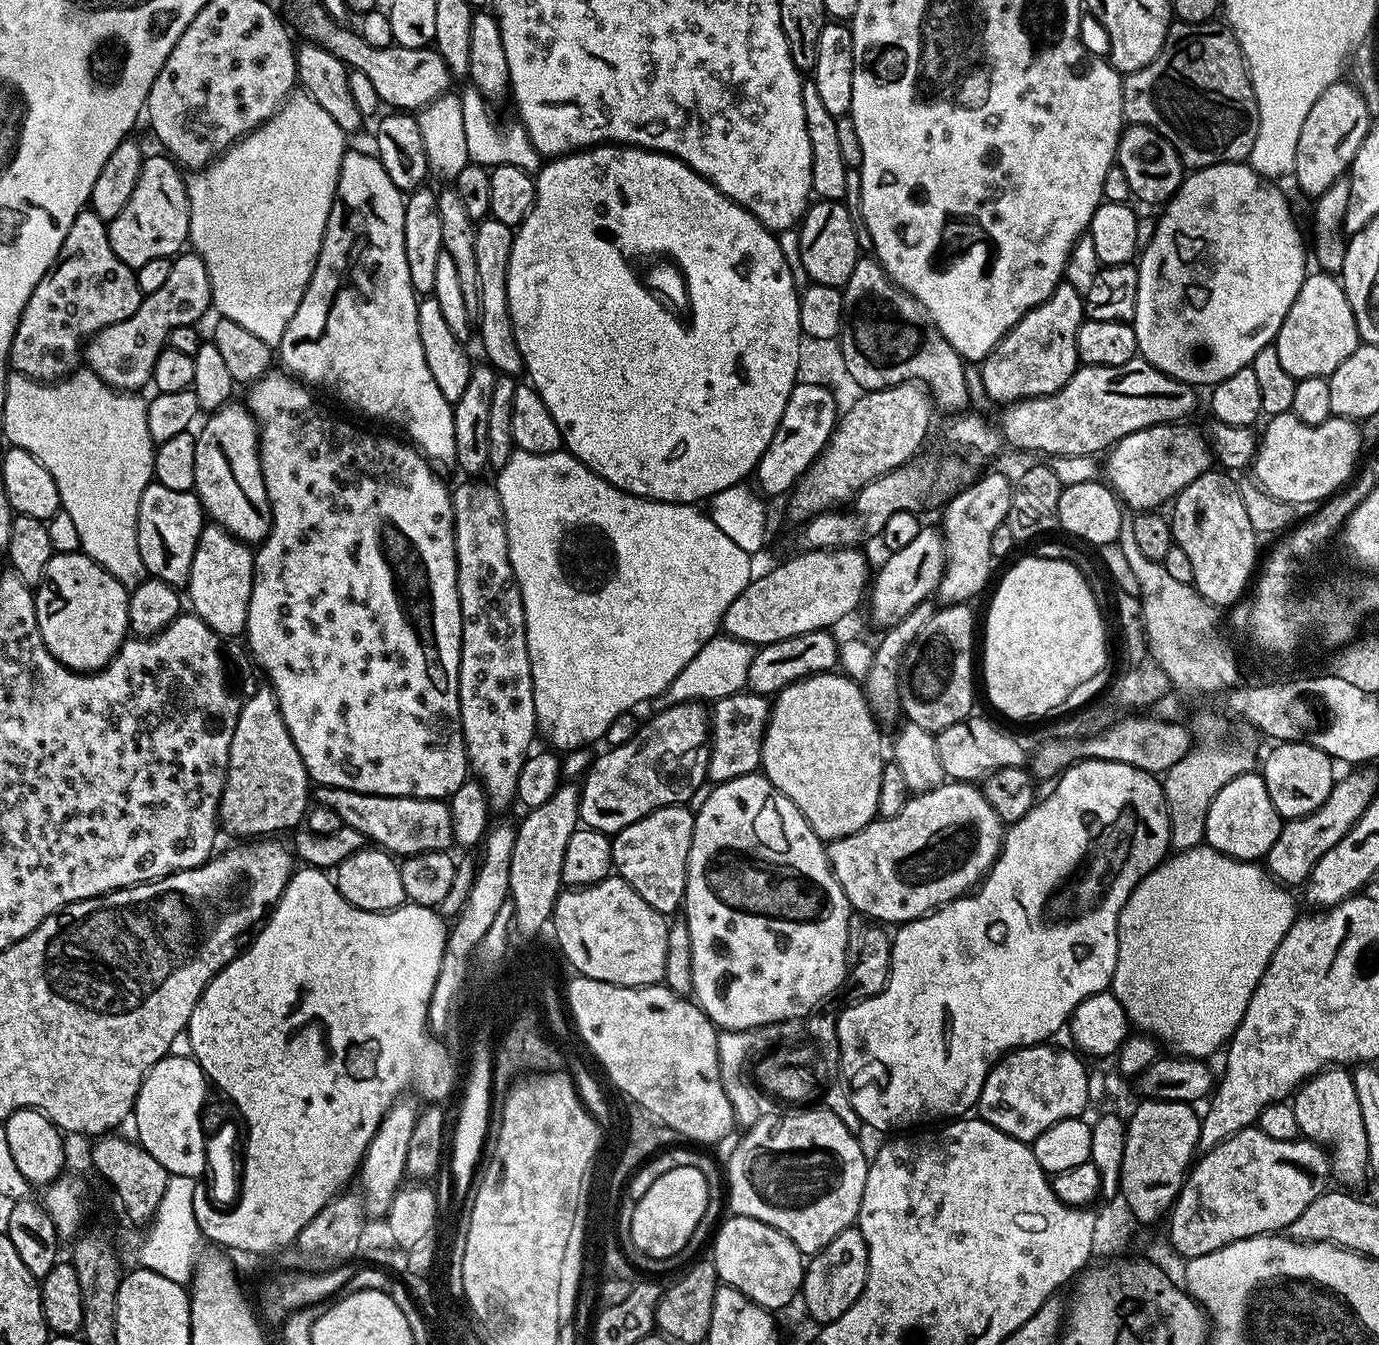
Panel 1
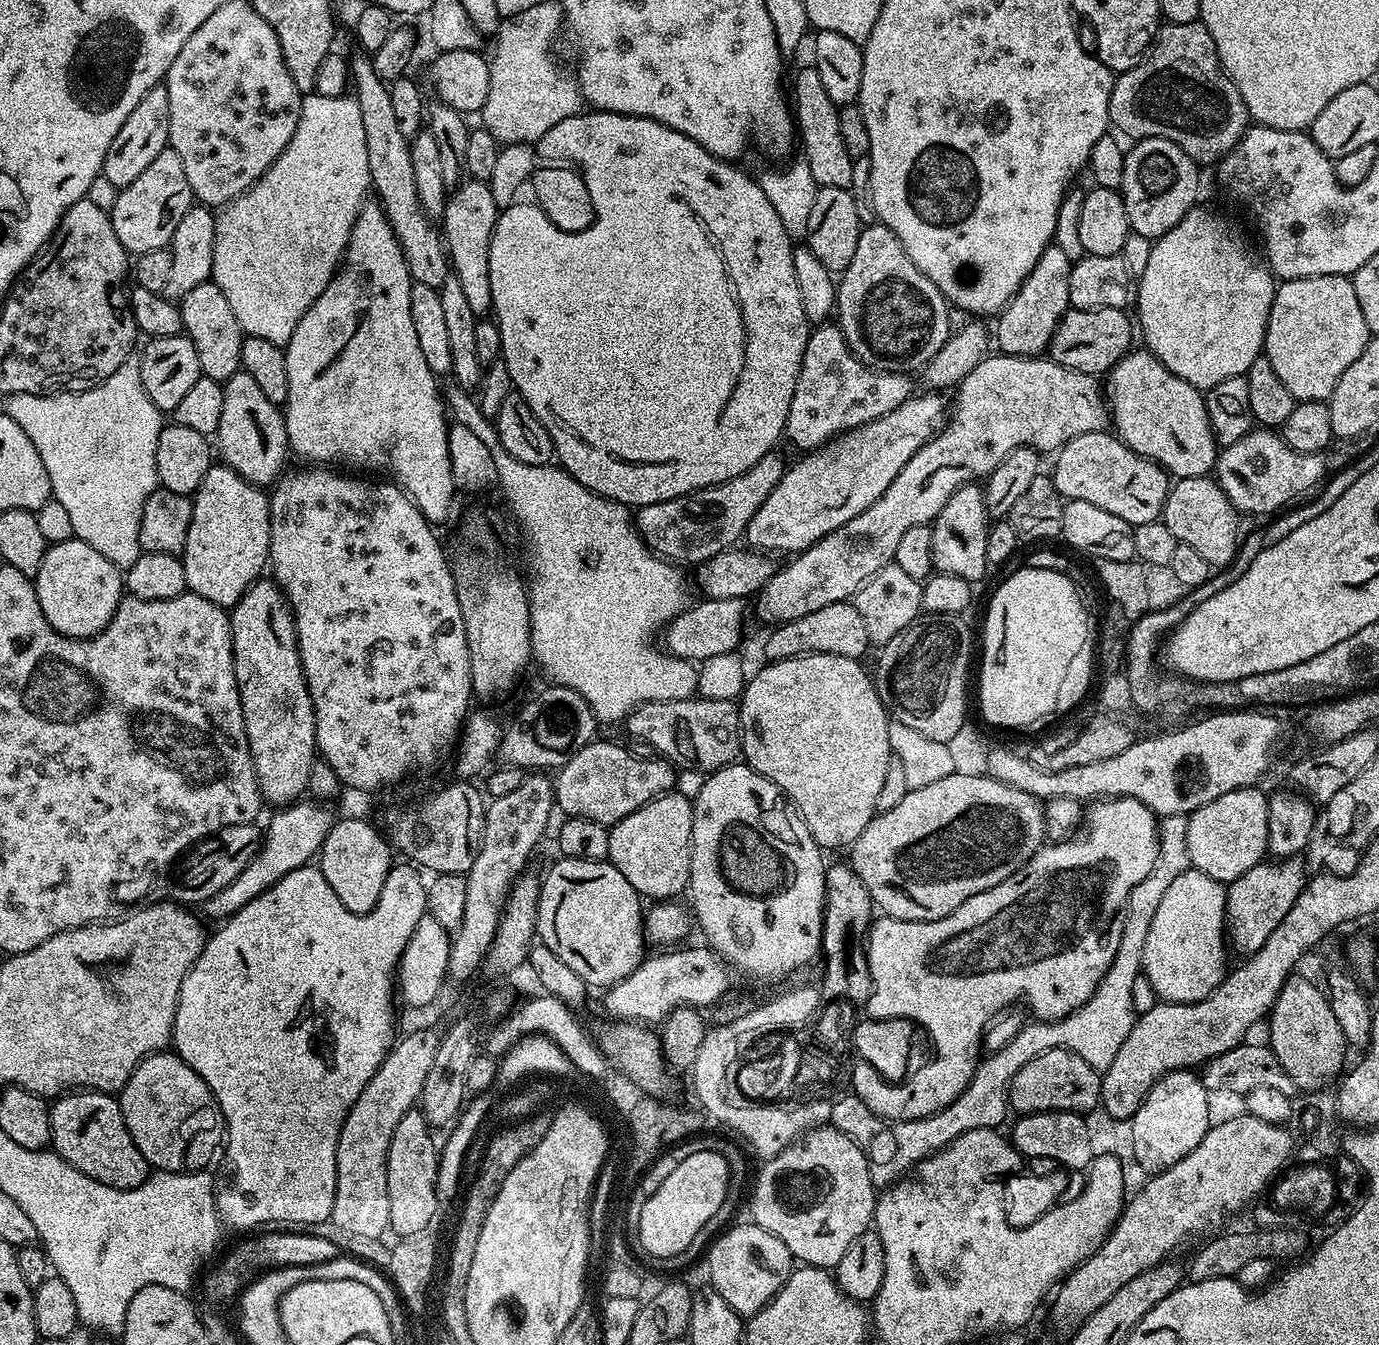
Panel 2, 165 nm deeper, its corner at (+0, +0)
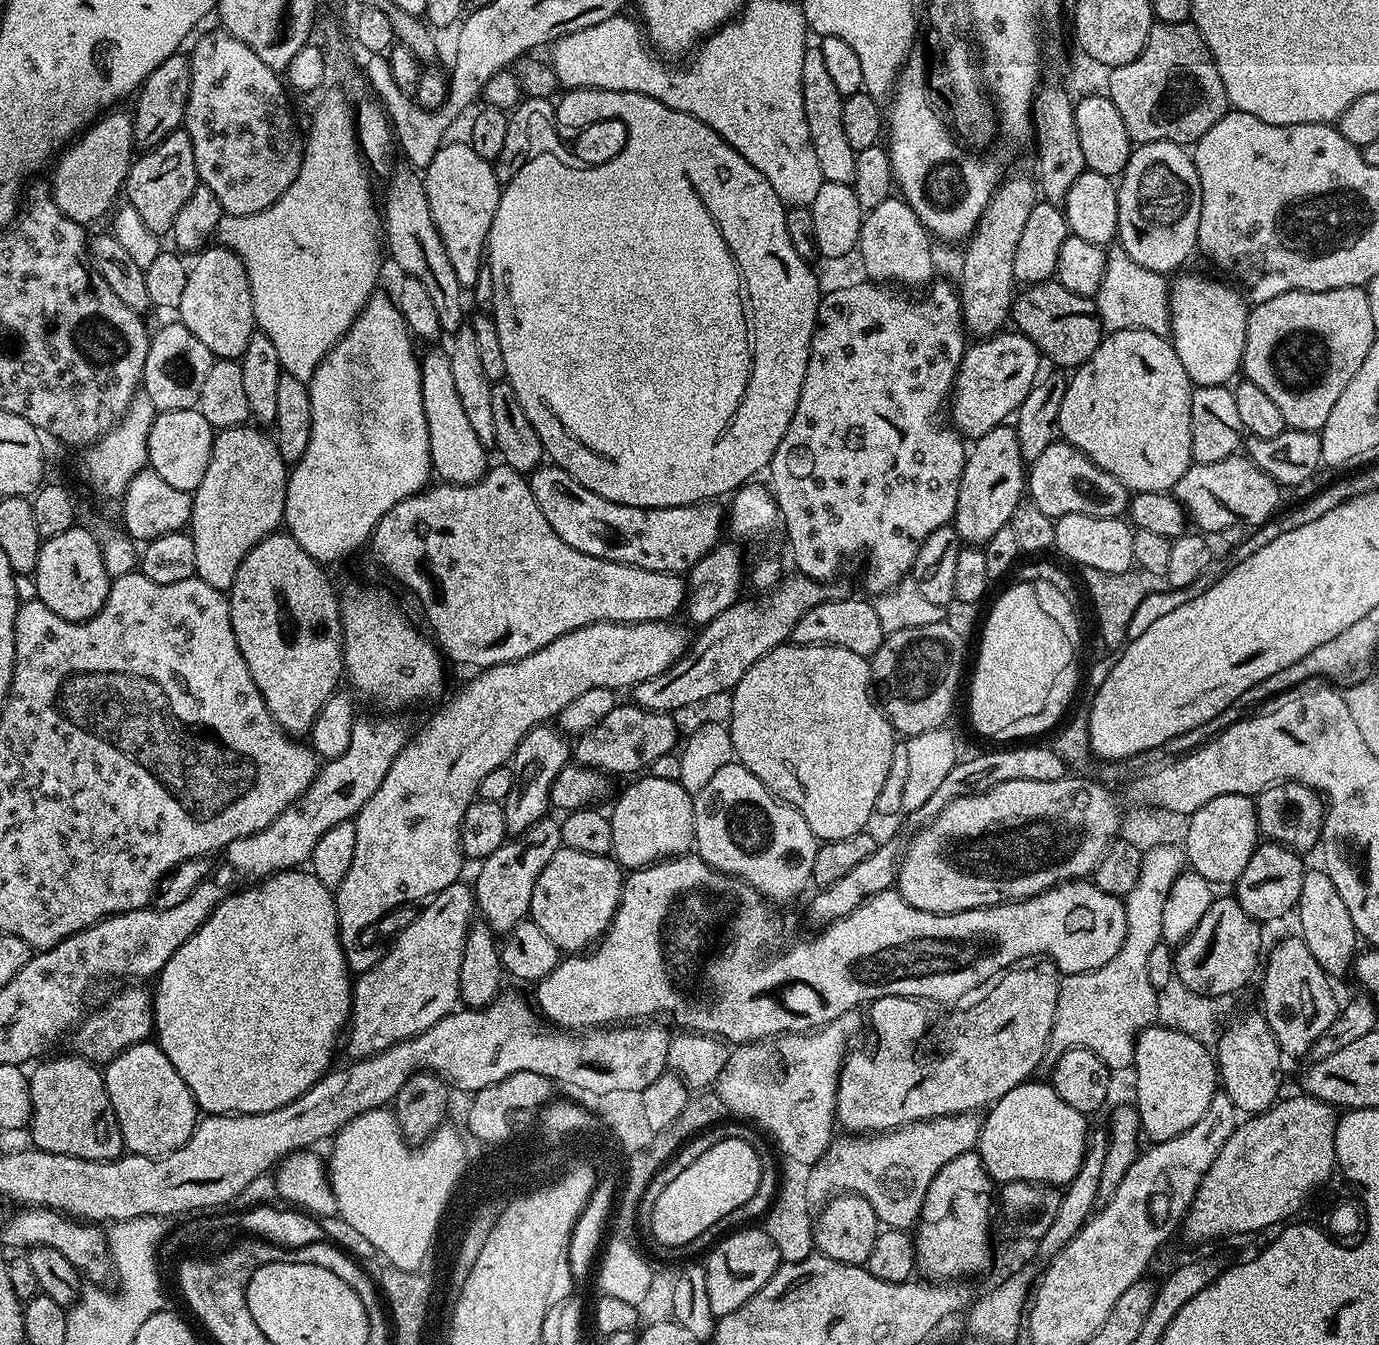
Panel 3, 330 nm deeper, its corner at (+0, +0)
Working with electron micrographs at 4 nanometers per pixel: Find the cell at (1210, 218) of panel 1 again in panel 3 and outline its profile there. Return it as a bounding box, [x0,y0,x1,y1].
[1170,276,1249,385]

